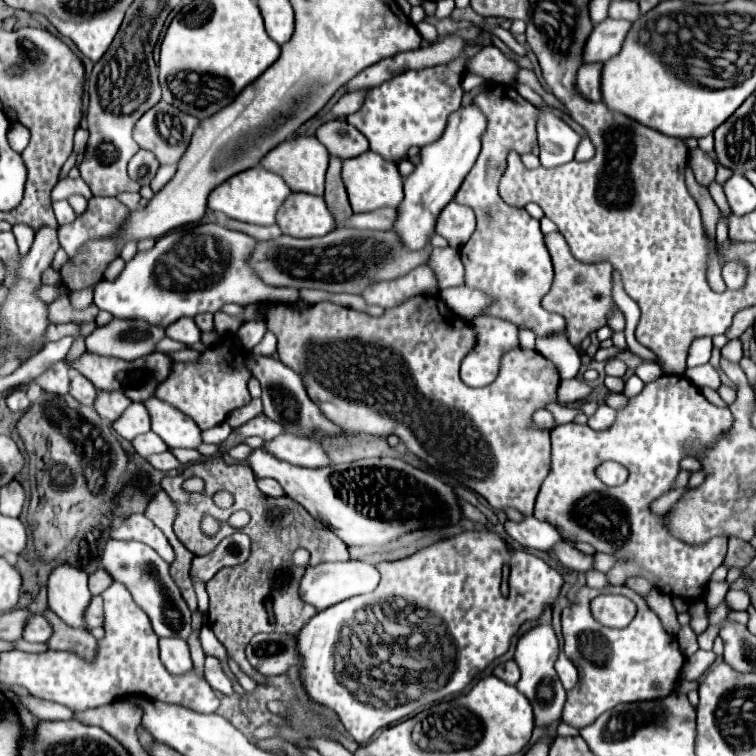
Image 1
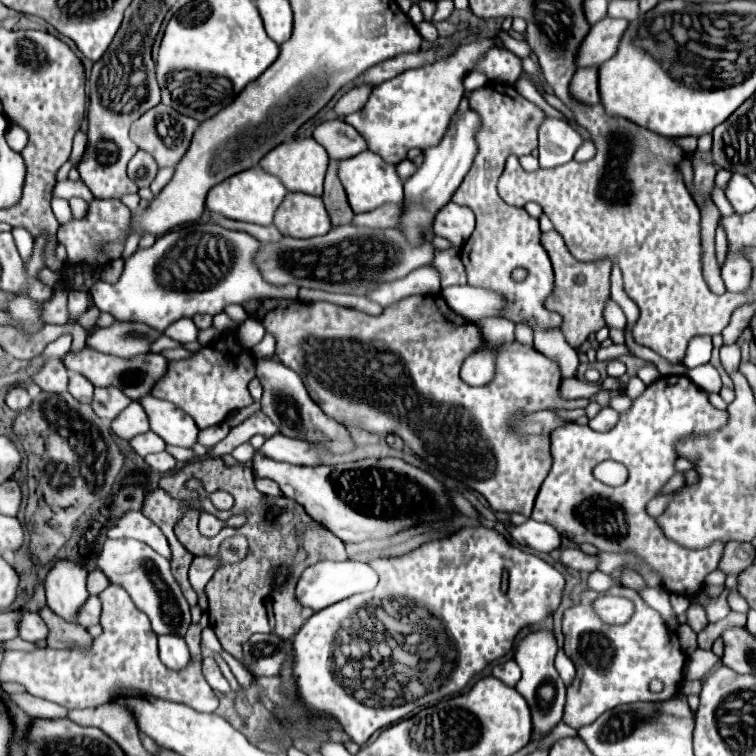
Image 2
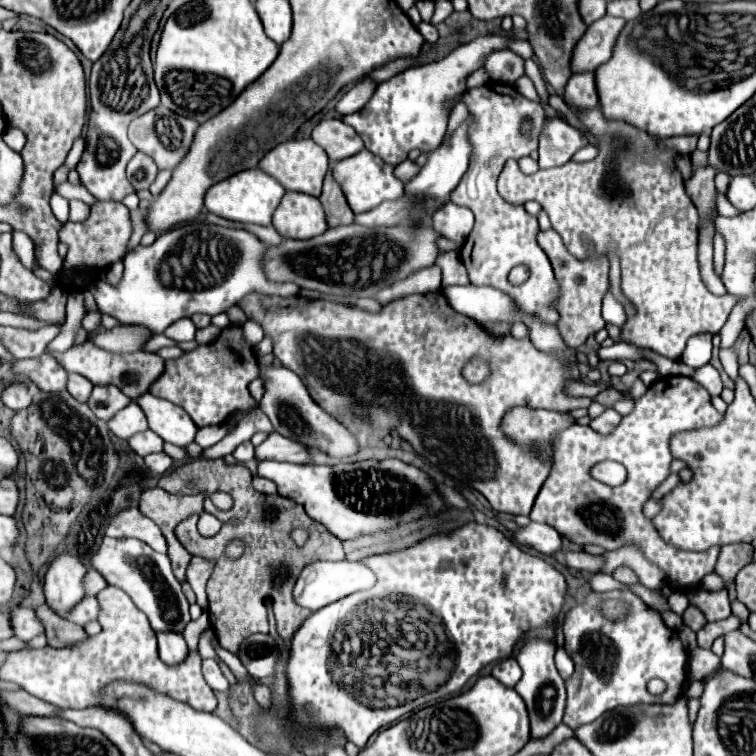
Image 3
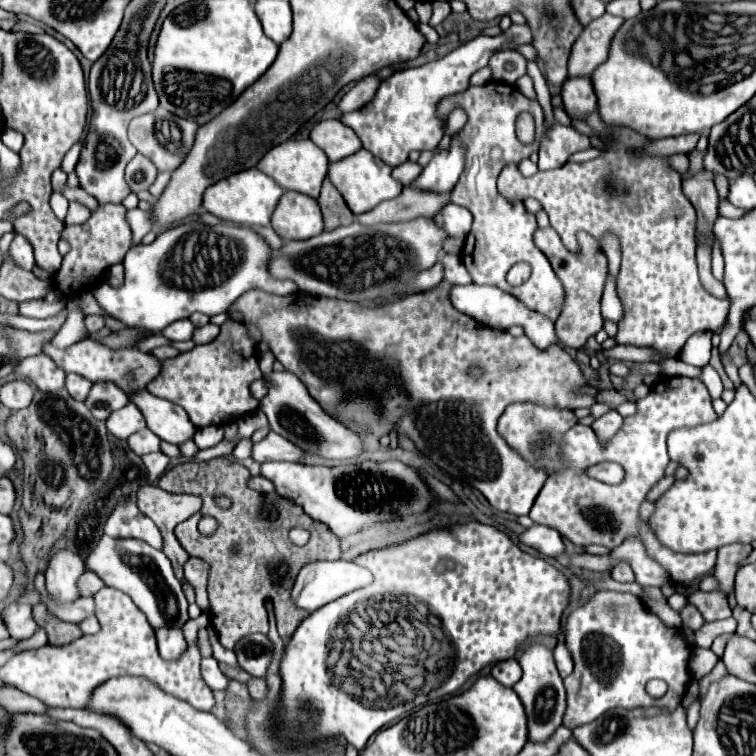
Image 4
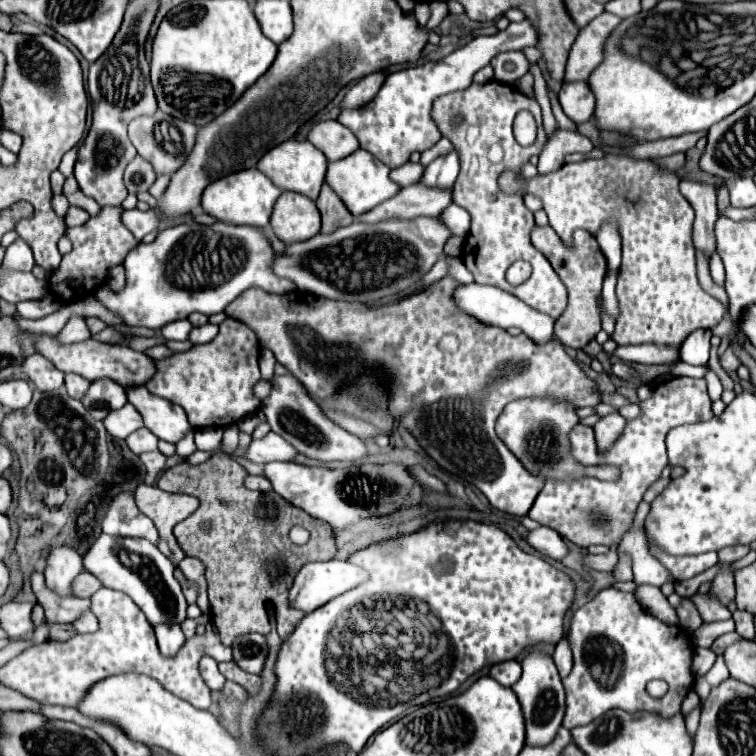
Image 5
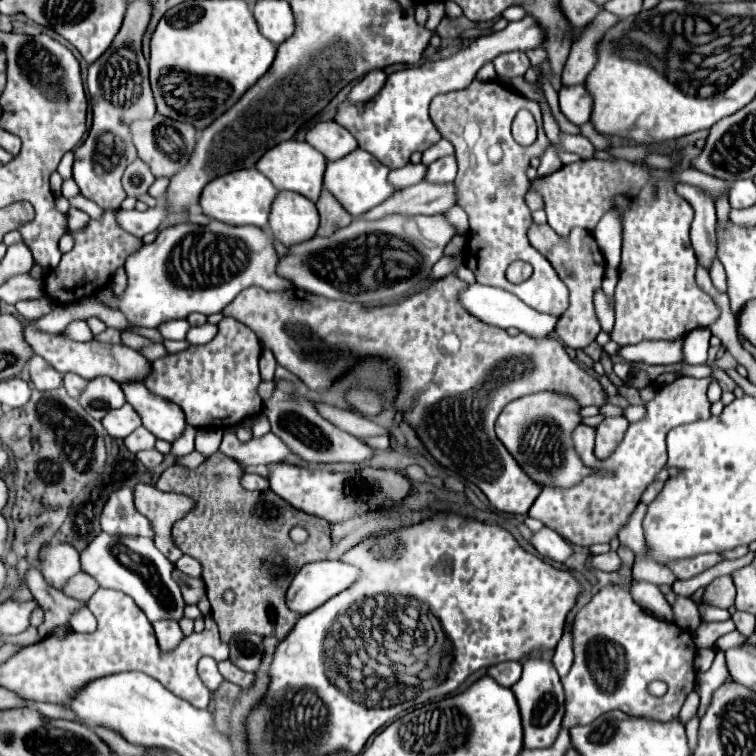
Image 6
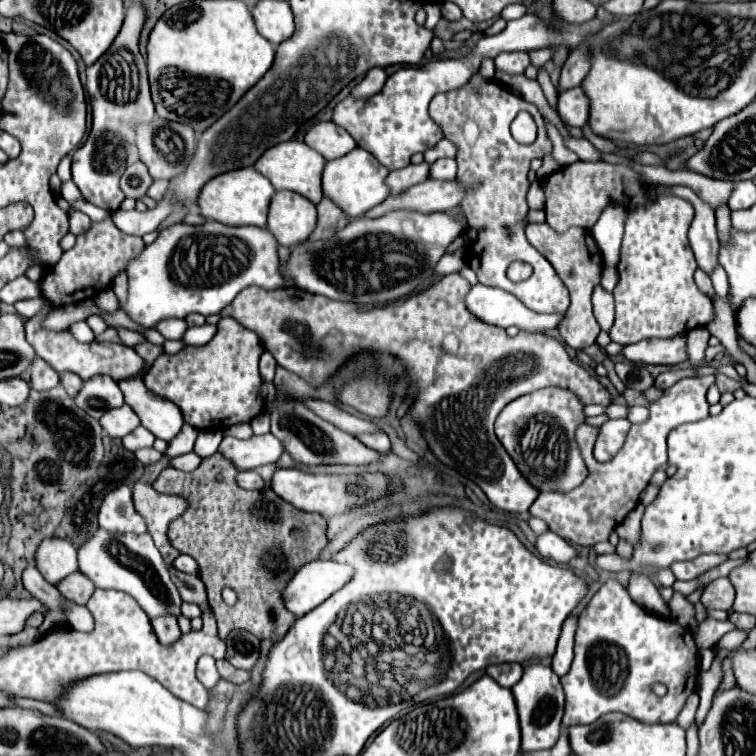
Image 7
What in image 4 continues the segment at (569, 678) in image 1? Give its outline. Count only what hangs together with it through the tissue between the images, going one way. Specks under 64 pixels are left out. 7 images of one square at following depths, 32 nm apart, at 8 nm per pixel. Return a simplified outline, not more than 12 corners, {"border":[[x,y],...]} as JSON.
{"border":[[564,644],[554,648],[558,672],[562,678],[572,674],[570,652]]}

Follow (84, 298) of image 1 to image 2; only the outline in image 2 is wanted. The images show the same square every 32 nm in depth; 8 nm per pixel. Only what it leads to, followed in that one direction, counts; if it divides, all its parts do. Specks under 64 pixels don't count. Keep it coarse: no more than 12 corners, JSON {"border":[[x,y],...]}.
{"border":[[70,290],[68,308],[70,322],[82,314],[90,304],[88,290]]}

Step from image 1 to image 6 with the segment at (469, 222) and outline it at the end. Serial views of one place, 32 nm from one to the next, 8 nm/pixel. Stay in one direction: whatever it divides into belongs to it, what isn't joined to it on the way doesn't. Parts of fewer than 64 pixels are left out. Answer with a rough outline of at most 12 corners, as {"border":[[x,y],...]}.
{"border":[[460,206],[444,212],[456,234],[468,236],[468,214]]}

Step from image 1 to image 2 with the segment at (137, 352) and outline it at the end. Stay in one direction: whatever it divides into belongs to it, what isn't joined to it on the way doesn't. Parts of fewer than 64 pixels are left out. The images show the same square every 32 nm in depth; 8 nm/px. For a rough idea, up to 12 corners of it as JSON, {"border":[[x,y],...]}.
{"border":[[116,320],[96,328],[92,350],[132,358],[148,354],[162,332]]}

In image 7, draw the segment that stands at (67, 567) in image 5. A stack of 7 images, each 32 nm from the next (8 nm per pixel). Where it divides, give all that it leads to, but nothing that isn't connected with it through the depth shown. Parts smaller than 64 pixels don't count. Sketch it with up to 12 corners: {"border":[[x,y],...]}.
{"border":[[48,538],[36,566],[50,584],[78,572],[76,548]]}

